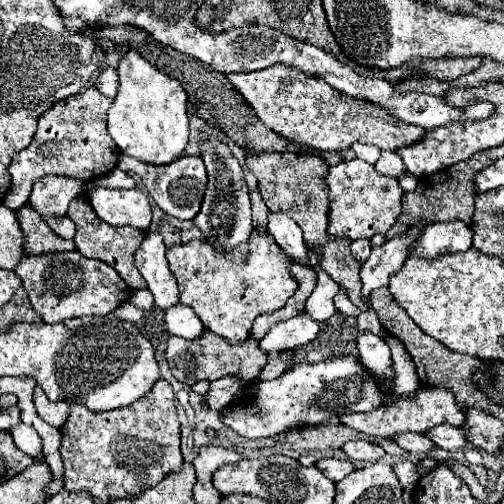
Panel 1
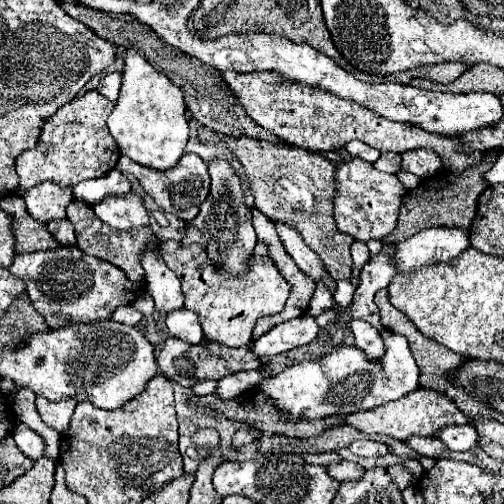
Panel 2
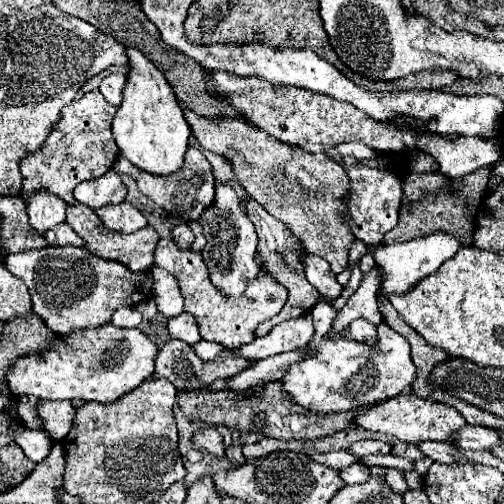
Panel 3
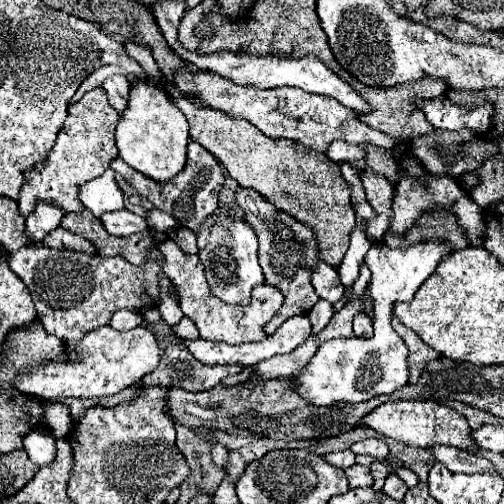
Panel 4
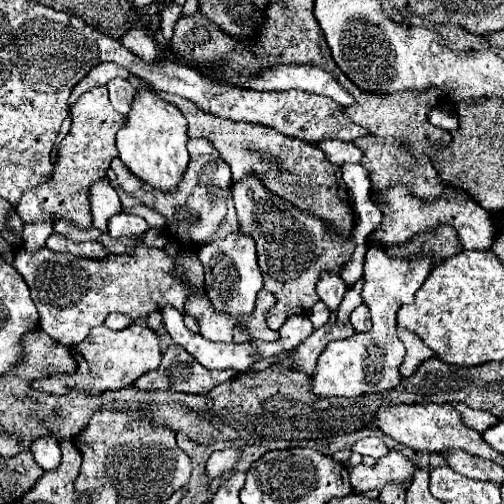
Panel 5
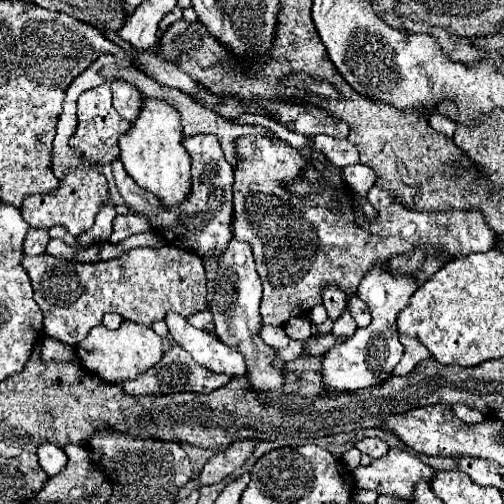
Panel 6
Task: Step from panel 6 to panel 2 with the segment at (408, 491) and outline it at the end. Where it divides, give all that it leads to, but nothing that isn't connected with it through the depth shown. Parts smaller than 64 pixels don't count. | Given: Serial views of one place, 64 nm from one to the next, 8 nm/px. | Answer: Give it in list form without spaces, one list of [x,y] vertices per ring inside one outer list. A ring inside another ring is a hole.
[[[340,462],[340,464],[328,464],[326,466],[328,474],[338,480],[338,482],[346,482],[346,480],[358,480],[364,472],[364,468],[360,468],[356,462]]]

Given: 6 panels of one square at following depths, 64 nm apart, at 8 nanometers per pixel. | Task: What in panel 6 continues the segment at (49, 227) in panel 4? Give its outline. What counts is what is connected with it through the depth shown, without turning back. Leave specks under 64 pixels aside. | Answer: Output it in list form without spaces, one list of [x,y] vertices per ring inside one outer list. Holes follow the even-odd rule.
[[[28,228],[28,236],[24,238],[24,252],[28,256],[38,256],[46,250],[50,236],[48,230],[36,230],[36,228]]]

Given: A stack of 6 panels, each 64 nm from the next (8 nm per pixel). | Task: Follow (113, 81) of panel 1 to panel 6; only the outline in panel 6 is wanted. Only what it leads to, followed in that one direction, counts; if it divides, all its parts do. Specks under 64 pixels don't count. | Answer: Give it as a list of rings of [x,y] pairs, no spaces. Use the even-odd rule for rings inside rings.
[[[114,80],[110,88],[112,88],[112,102],[116,112],[126,120],[134,120],[136,114],[140,112],[140,100],[142,100],[138,88],[124,80]]]

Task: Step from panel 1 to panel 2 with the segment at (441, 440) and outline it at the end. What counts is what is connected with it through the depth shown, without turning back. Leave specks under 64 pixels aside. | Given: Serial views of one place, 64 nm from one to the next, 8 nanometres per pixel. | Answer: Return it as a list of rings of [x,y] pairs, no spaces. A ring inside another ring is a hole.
[[[472,424],[464,426],[448,426],[442,428],[436,438],[448,448],[448,450],[472,450],[478,446],[478,434]]]

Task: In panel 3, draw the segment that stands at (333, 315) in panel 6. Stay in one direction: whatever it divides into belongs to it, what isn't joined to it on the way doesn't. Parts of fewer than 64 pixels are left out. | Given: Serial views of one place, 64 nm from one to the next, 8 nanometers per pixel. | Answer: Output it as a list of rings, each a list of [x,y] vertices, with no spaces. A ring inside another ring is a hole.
[[[302,254],[304,260],[304,274],[308,278],[308,282],[326,298],[334,300],[340,296],[342,286],[336,282],[336,274],[330,270],[330,266],[316,254]]]

